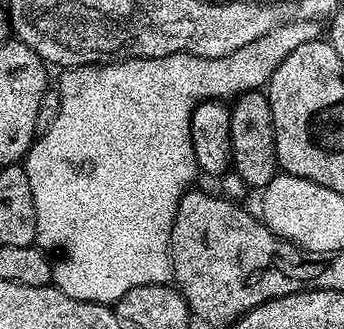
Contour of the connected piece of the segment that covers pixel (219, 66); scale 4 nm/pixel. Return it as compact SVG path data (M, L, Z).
M317 20L291 22L282 24L266 36L254 40L254 44L246 44L246 48L238 48L238 52L230 52L226 58L199 58L193 54L171 54L161 58L128 58L125 62L105 62L99 66L73 66L65 69L60 78L60 111L56 119L48 126L48 131L41 133L33 141L31 148L22 159L26 176L30 180L30 192L34 192L34 212L36 213L36 242L45 254L51 256L52 282L66 296L74 296L74 300L83 302L102 302L114 304L130 288L138 288L142 284L168 284L172 277L172 229L176 219L176 209L180 197L193 185L198 175L194 144L190 136L190 120L192 109L199 102L209 100L232 100L247 90L259 90L267 87L272 73L298 48L307 42L317 41L321 37L321 23Z

